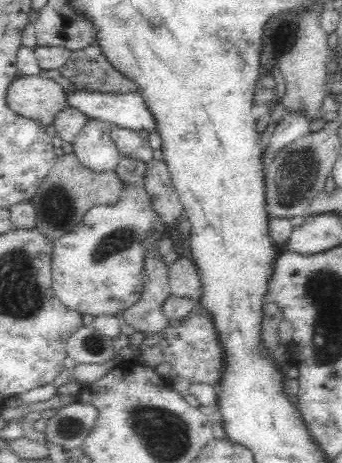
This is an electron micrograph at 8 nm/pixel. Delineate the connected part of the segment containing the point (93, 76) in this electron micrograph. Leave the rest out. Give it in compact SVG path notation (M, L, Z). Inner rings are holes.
M99 45L71 51L69 61L60 72L79 91L116 94L138 90L135 82L108 61Z

